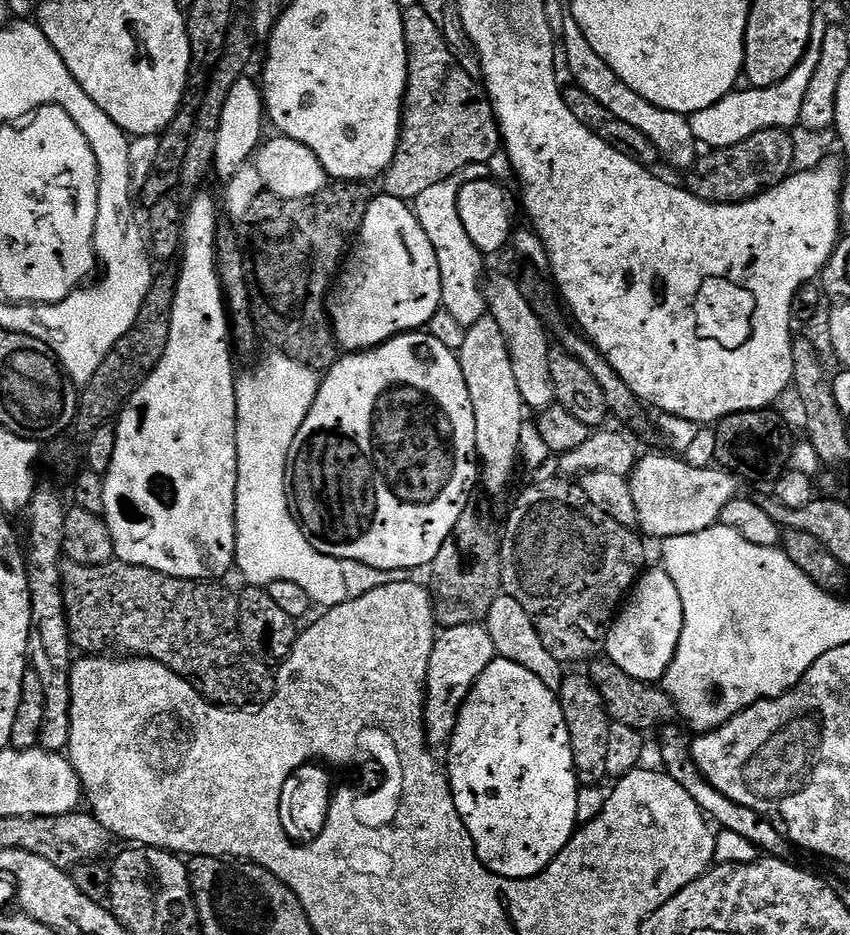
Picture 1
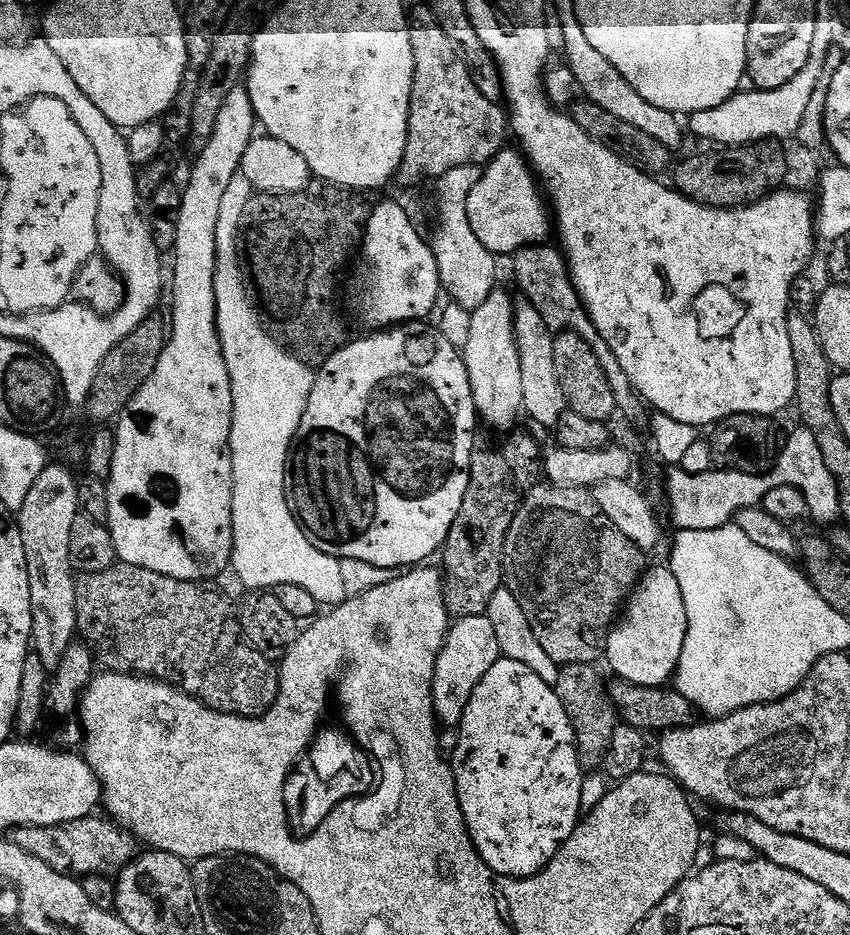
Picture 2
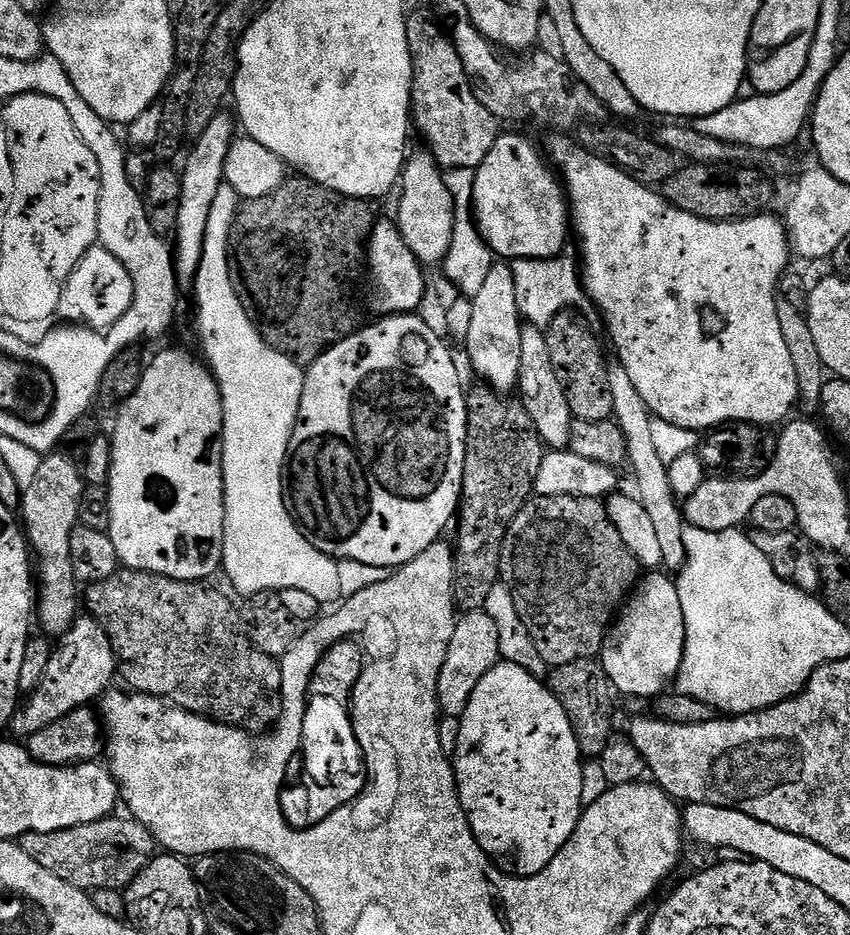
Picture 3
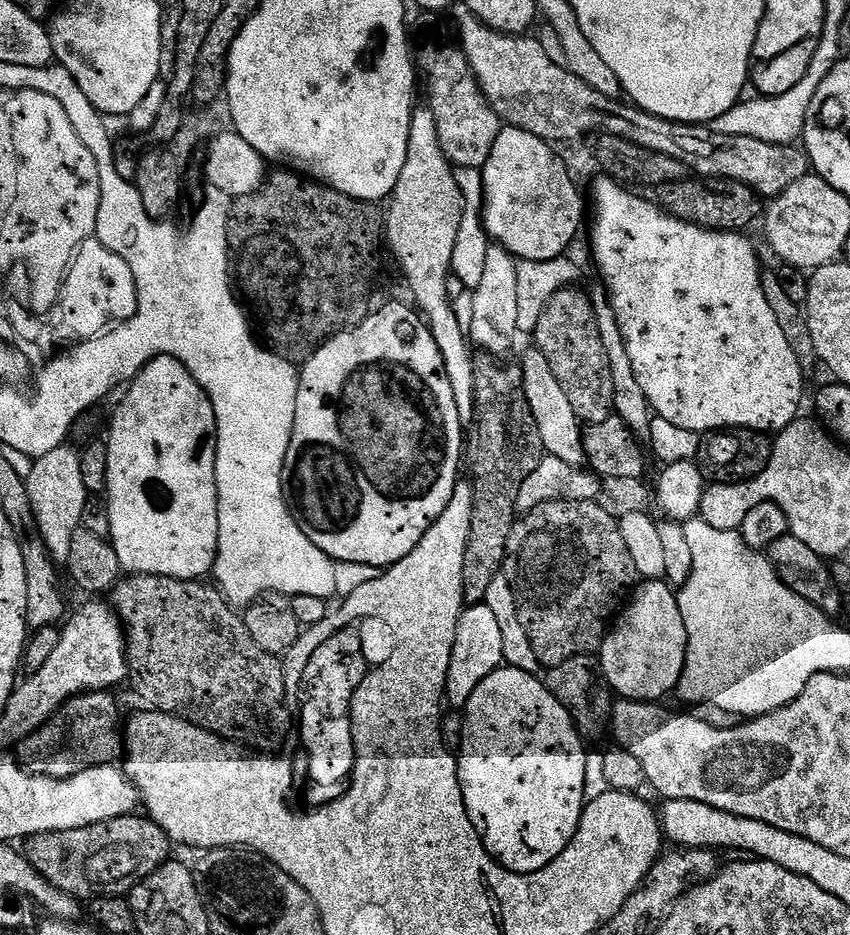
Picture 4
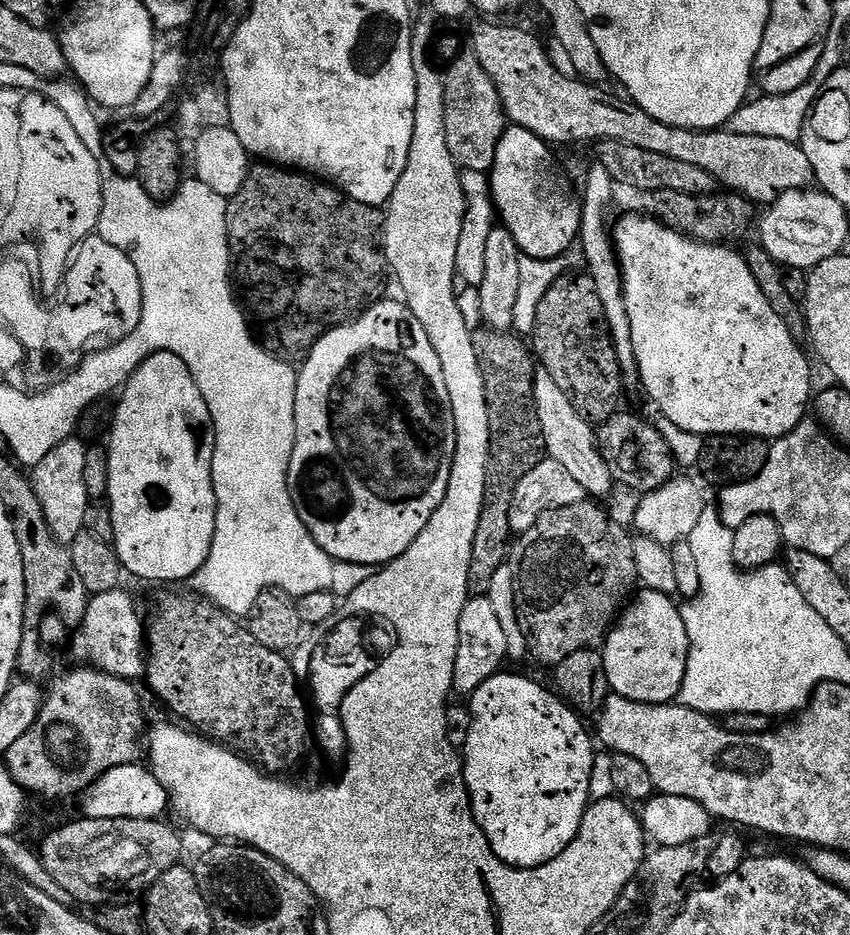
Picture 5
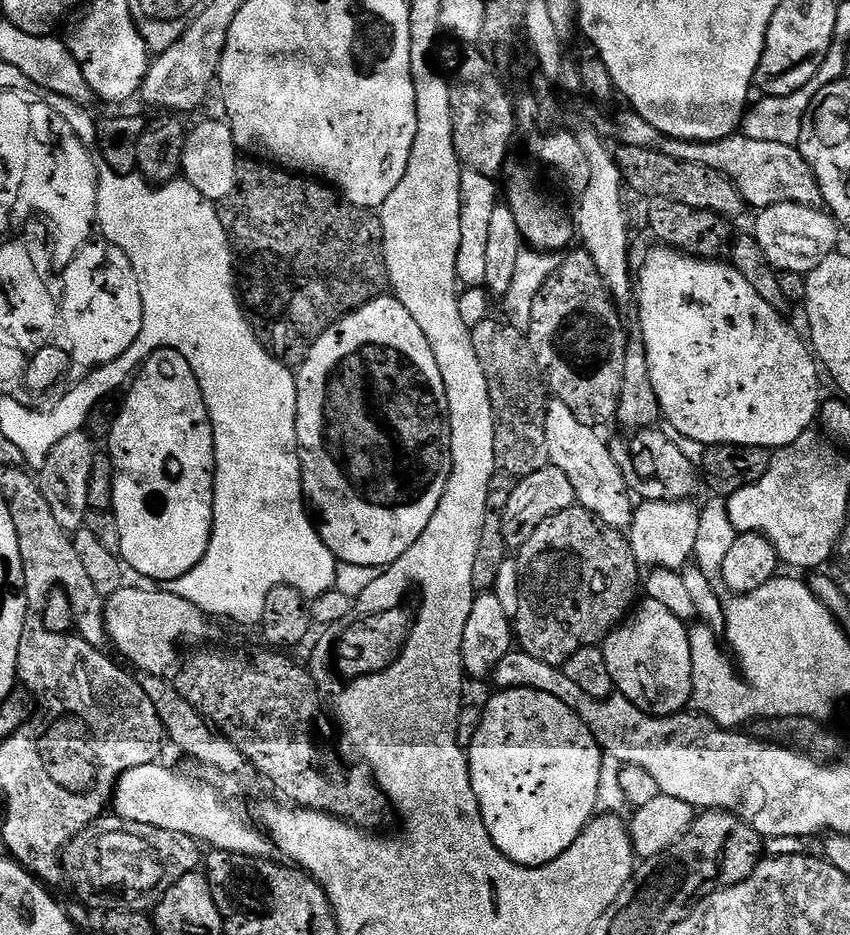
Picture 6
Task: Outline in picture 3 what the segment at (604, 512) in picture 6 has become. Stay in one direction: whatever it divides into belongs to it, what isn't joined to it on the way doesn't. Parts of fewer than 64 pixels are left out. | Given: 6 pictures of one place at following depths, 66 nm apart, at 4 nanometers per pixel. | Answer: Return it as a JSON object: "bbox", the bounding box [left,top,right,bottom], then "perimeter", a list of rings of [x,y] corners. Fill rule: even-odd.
{"bbox":[516,324,574,450],"perimeter":[[[528,324],[520,332],[522,334],[521,365],[516,387],[519,399],[532,415],[532,421],[536,424],[538,434],[544,439],[545,445],[552,450],[567,449],[572,442],[574,417],[568,405],[568,399],[563,396],[564,387],[559,382],[554,364],[550,359],[550,348],[546,344],[545,331]],[[539,396],[548,400],[536,400]]]}

